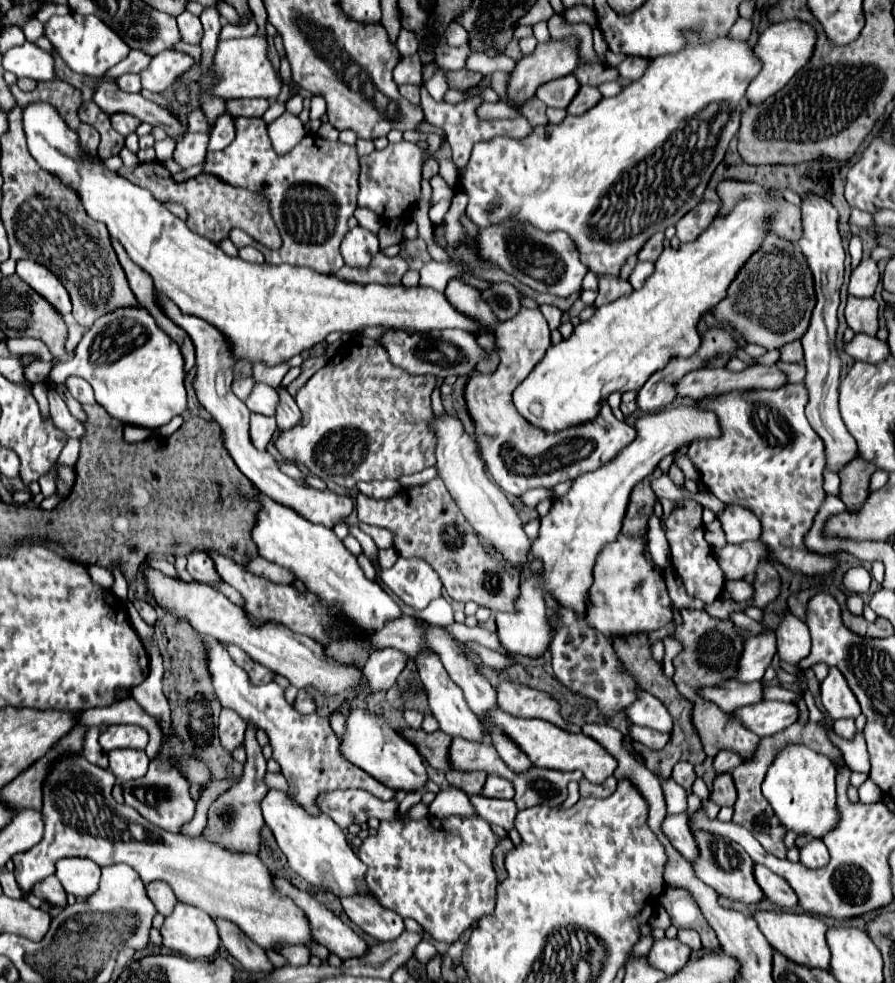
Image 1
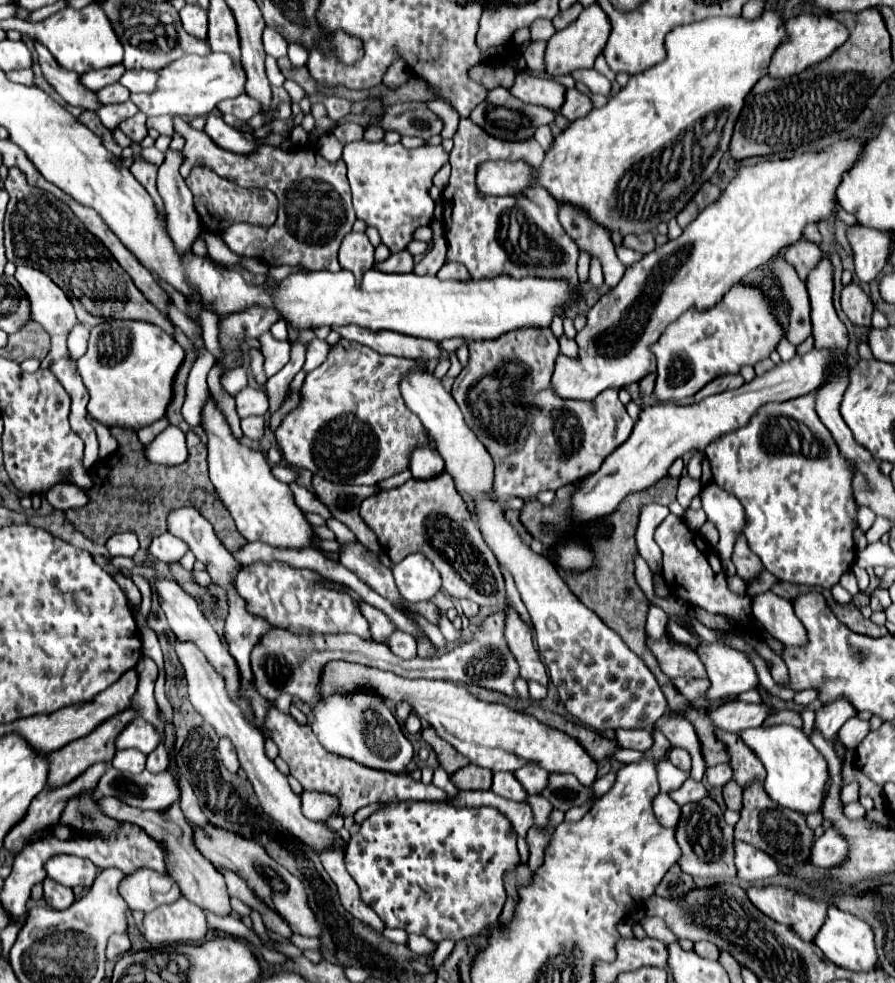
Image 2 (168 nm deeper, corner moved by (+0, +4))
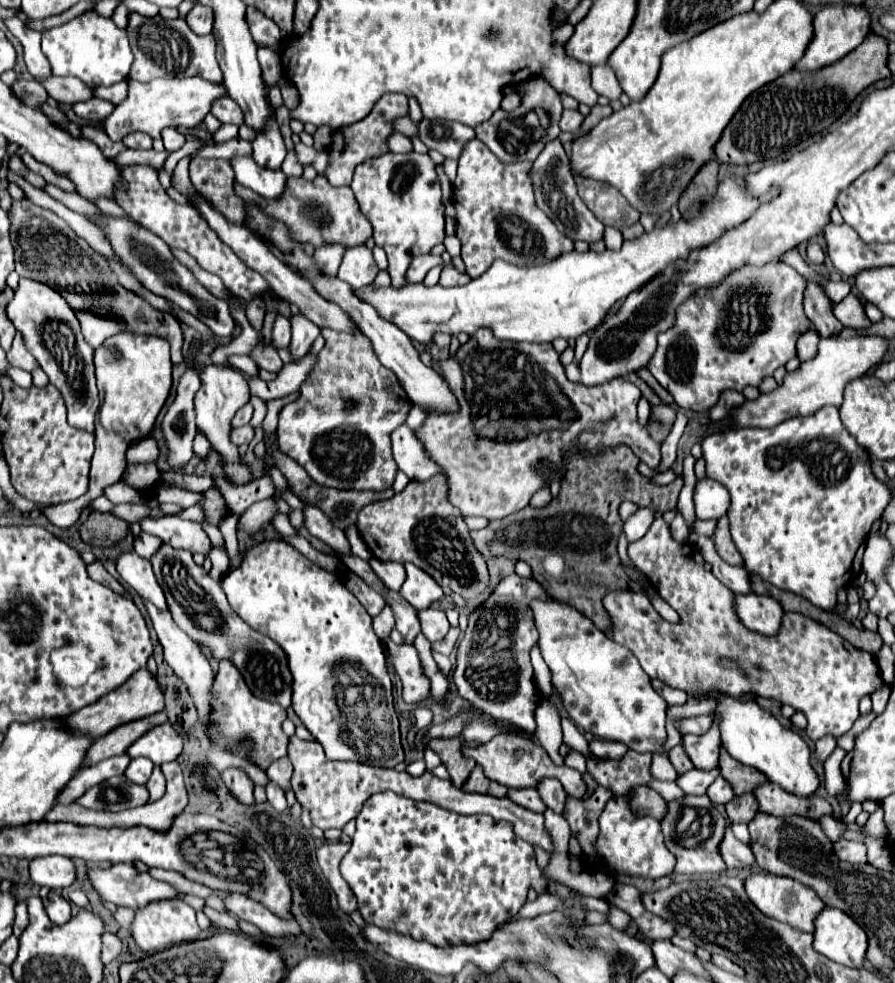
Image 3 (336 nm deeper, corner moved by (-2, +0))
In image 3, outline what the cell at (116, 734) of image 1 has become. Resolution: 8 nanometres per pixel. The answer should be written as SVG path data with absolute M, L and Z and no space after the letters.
M169 723L157 725L143 737L139 737L129 749L127 755L131 759L135 757L147 757L155 765L163 765L167 761L177 759L177 755L183 749L183 739L177 735L175 729L171 729Z

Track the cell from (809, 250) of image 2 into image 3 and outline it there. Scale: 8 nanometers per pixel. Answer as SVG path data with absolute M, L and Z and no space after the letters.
M807 281L805 293L803 293L803 307L805 307L805 315L815 325L819 337L835 337L841 331L843 325L833 315L833 305L829 297L823 293L819 283Z

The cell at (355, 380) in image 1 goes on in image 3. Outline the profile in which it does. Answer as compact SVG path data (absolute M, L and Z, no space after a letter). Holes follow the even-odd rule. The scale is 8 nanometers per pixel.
M321 329L327 339L325 347L319 351L319 363L301 385L301 395L297 401L283 407L277 425L279 451L297 461L319 485L335 487L335 489L357 489L357 491L385 491L393 485L397 475L397 463L391 455L391 433L397 425L403 425L411 401L405 397L397 377L389 373L379 361L377 353L373 353L373 345L363 333L347 335L331 329ZM347 401L357 401L357 407L347 409Z

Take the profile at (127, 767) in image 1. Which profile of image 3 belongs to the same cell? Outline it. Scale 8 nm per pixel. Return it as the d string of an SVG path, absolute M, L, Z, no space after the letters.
M137 757L129 763L129 767L125 769L125 777L133 783L147 783L149 775L151 775L151 769L153 769L153 763L145 757Z

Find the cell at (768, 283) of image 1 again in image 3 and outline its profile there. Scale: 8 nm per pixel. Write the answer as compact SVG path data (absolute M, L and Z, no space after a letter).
M811 325L797 341L797 357L801 361L807 361L809 357L813 357L817 353L817 341L819 341L819 333Z

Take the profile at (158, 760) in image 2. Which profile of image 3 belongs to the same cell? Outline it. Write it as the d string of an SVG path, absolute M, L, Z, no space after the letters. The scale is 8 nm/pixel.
M155 767L153 769L151 779L147 781L147 789L149 789L149 795L151 795L149 801L157 801L165 793L165 777L163 777L161 767Z

